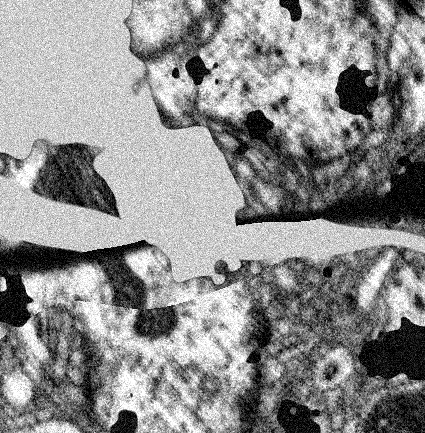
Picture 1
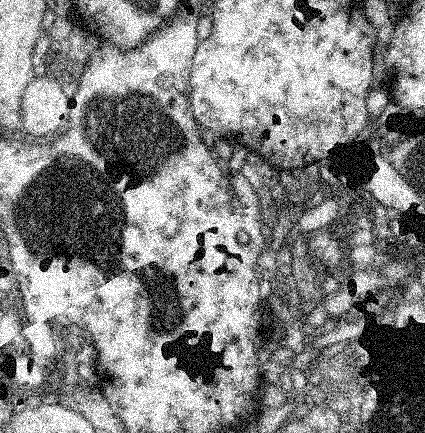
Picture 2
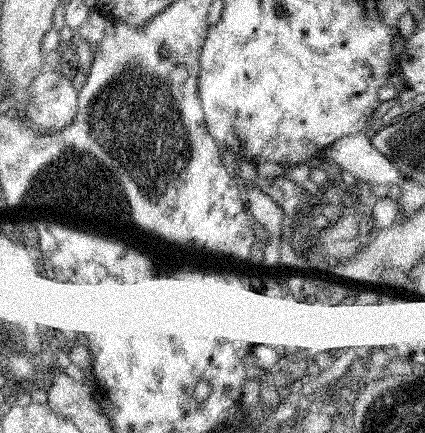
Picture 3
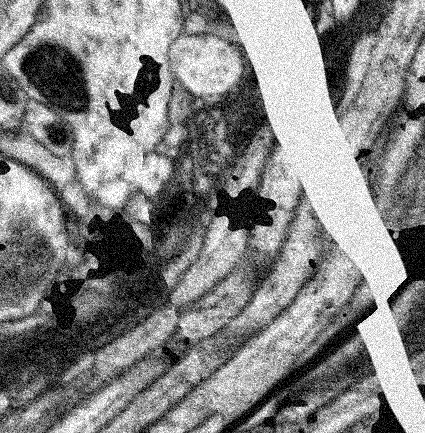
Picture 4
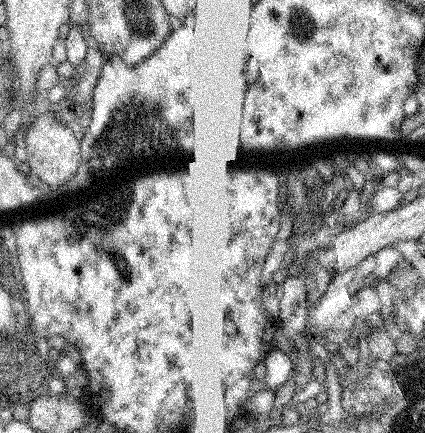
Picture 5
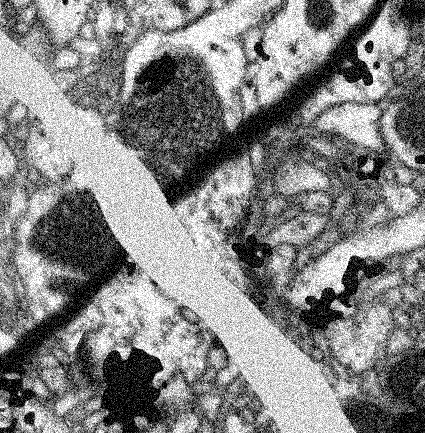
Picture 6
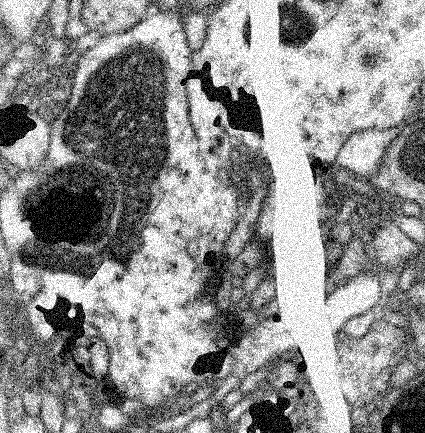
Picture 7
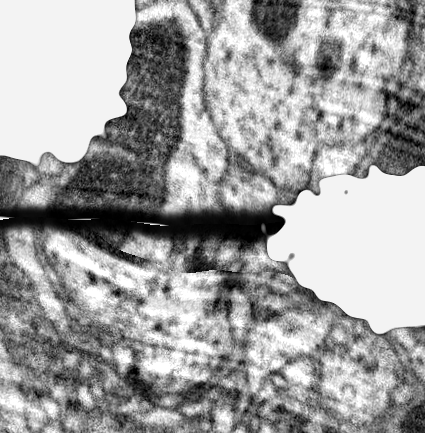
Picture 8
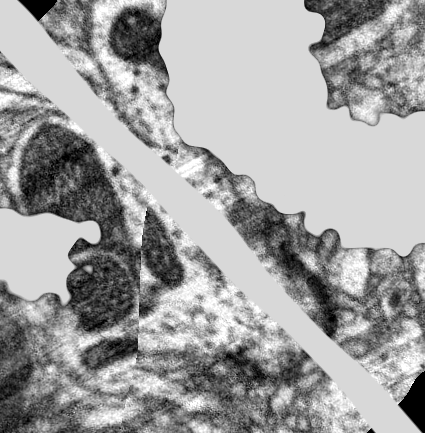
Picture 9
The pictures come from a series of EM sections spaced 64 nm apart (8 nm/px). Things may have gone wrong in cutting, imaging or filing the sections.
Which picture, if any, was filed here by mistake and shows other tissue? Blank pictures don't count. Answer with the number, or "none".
4

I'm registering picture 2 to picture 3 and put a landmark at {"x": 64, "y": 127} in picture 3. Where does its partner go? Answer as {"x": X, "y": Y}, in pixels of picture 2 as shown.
{"x": 54, "y": 139}

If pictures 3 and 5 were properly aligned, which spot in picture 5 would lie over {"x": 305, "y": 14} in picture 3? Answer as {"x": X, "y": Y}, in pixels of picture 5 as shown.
{"x": 327, "y": 24}

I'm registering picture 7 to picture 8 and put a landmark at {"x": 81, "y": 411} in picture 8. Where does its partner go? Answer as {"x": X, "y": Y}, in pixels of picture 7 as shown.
{"x": 61, "y": 410}

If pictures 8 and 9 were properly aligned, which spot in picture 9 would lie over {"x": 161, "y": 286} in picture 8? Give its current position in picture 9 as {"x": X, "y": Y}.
{"x": 210, "y": 298}

